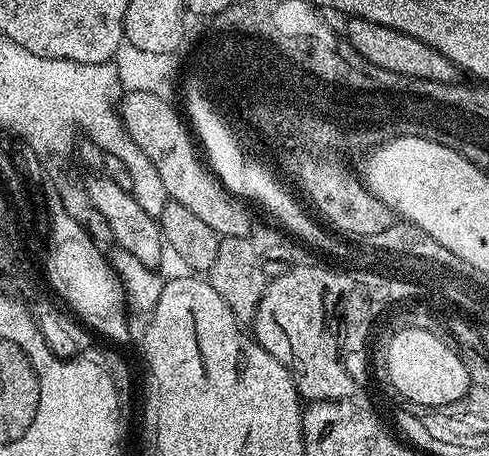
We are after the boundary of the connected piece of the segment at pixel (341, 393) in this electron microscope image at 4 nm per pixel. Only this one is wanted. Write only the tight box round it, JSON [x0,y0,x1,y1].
[251,266,354,402]

